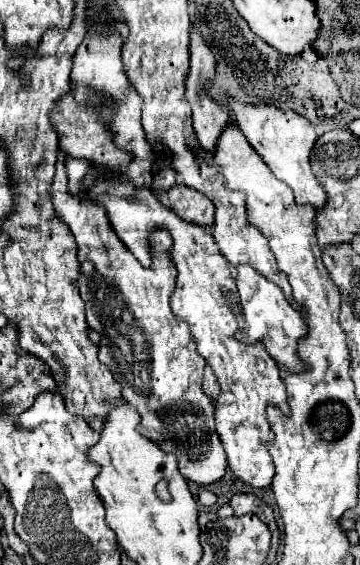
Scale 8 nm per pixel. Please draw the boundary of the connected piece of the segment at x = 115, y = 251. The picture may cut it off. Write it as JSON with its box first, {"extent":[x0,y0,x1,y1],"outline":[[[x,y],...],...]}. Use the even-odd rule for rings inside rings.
{"extent":[50,154,228,486],"outline":[[[58,154],[56,162],[56,176],[50,188],[50,196],[58,216],[70,228],[78,244],[78,260],[80,260],[80,276],[78,288],[80,296],[86,304],[86,322],[92,330],[102,334],[100,342],[100,360],[110,368],[114,378],[122,386],[122,398],[128,400],[132,406],[138,406],[142,416],[140,432],[154,440],[162,450],[170,450],[178,458],[178,470],[186,480],[192,480],[200,486],[212,484],[224,476],[228,466],[226,454],[214,430],[214,400],[210,400],[202,392],[202,372],[206,368],[206,360],[196,352],[196,344],[190,336],[190,328],[184,320],[172,314],[168,298],[174,290],[176,282],[176,268],[170,262],[168,248],[172,246],[172,238],[164,230],[156,230],[150,236],[150,244],[154,248],[154,264],[152,268],[142,268],[142,264],[128,252],[128,248],[118,240],[114,230],[106,220],[106,212],[102,206],[96,206],[84,198],[70,196],[68,180],[64,170],[66,154]]]}

